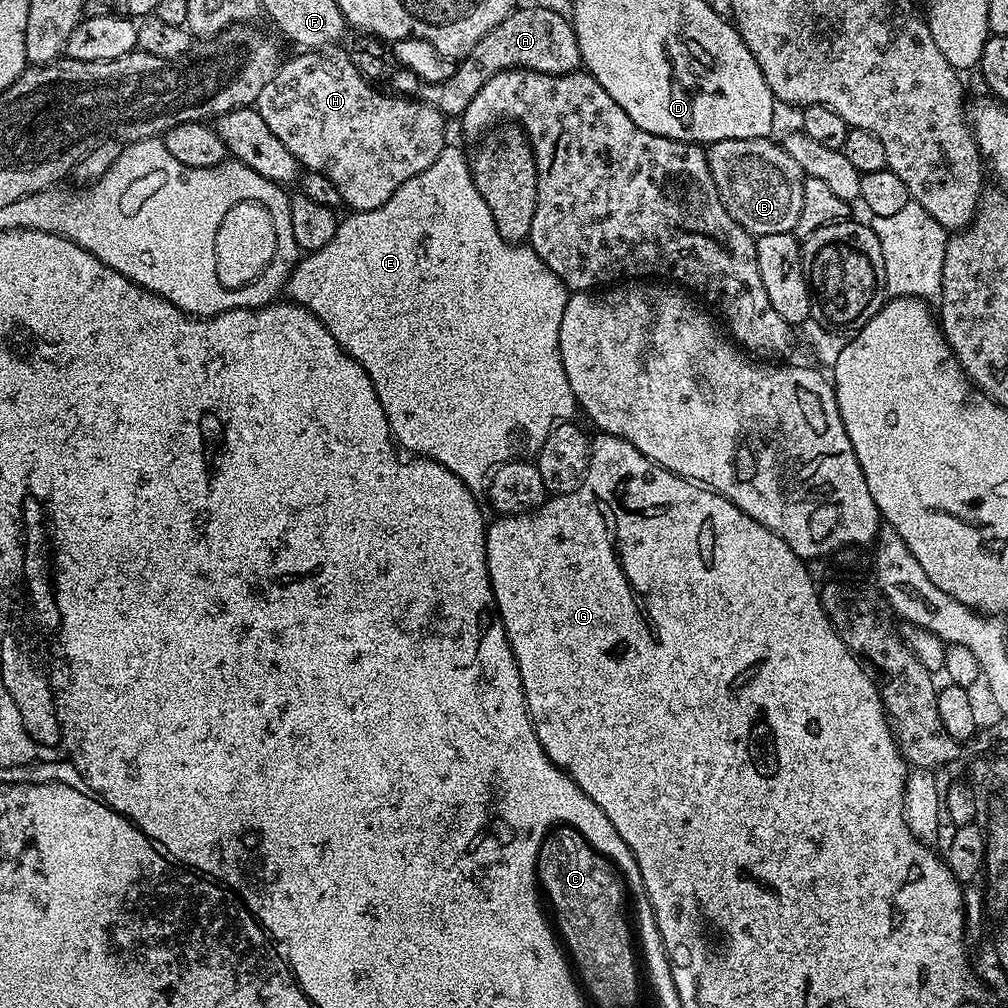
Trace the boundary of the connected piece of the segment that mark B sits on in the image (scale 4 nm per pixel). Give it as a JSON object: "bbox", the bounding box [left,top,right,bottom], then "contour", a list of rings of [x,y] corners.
{"bbox":[707,138,804,237],"contour":[[[772,138],[763,140],[719,140],[707,145],[708,165],[713,175],[714,186],[718,190],[722,206],[745,231],[753,237],[766,234],[795,233],[798,214],[802,214],[802,186],[804,171],[786,154],[786,150]]]}

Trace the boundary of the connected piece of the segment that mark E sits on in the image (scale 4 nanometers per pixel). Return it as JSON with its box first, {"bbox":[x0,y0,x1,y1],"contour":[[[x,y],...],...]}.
{"bbox":[286,146,578,490],"contour":[[[445,146],[422,170],[422,174],[414,174],[410,182],[402,182],[398,190],[382,206],[365,212],[353,211],[336,225],[334,238],[322,246],[322,250],[301,255],[296,267],[288,275],[286,296],[289,301],[309,308],[334,334],[338,346],[346,354],[350,354],[370,374],[370,382],[374,382],[374,390],[378,394],[378,402],[388,419],[388,431],[395,443],[405,453],[415,454],[446,466],[466,487],[480,490],[494,469],[505,461],[513,459],[516,443],[520,436],[525,436],[534,446],[540,446],[560,421],[571,421],[578,412],[574,394],[570,390],[570,382],[566,378],[566,370],[562,366],[562,354],[558,346],[558,330],[562,326],[562,314],[566,310],[570,290],[551,272],[538,258],[538,254],[527,243],[511,244],[498,234],[498,226],[494,226],[494,214],[490,214],[490,206],[486,206],[486,198],[478,194],[478,186],[474,186],[472,169],[466,159],[466,152],[460,148]]]}

